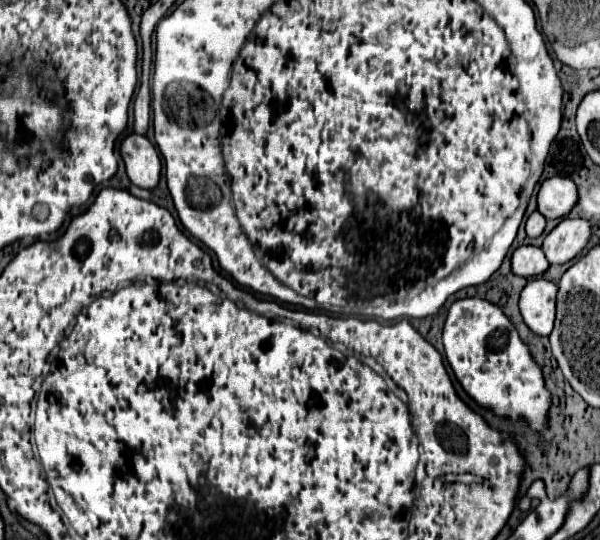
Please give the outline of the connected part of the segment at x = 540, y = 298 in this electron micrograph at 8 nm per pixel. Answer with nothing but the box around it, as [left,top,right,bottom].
[519,277,557,337]

